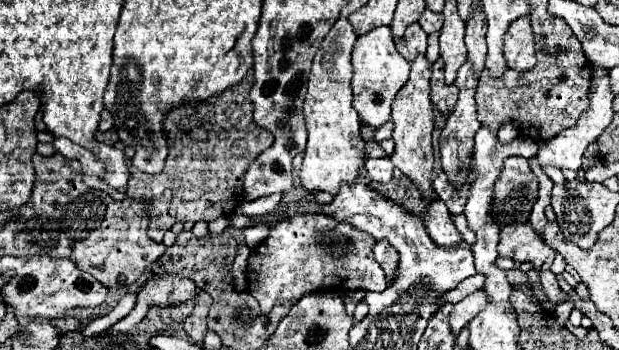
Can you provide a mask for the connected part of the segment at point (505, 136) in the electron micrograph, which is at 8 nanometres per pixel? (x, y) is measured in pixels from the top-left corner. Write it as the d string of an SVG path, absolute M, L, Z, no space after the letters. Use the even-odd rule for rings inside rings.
M506 123L498 129L498 139L502 139L502 143L506 143L506 141L510 143L512 139L516 139L516 135L518 135L518 127L514 123Z

